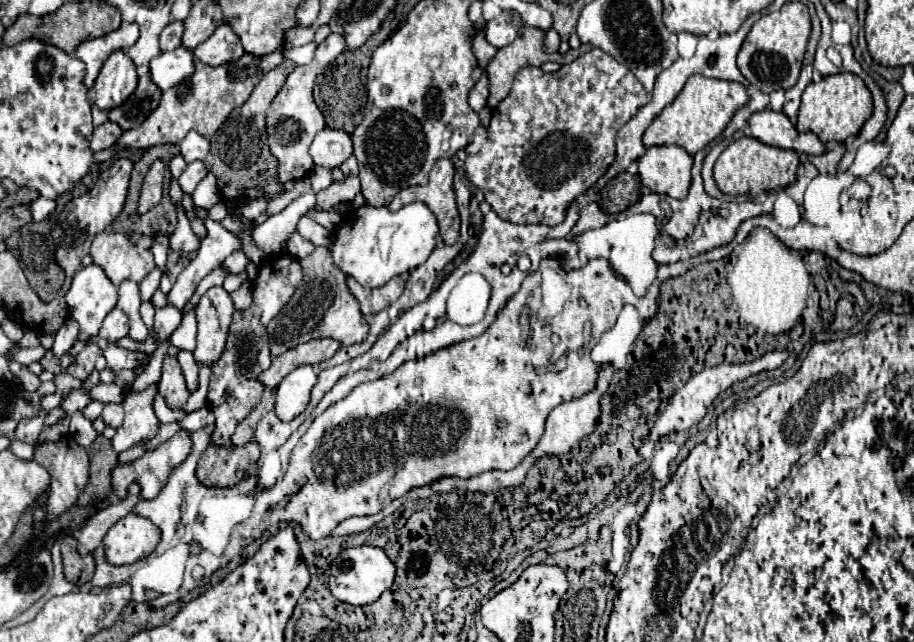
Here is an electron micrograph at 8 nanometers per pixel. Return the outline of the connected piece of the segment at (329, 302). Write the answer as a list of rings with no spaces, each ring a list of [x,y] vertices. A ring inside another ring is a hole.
[[[318,246],[310,256],[300,260],[302,264],[302,286],[290,298],[278,316],[268,324],[270,350],[272,356],[284,354],[286,350],[314,340],[314,338],[334,338],[340,344],[360,344],[368,336],[368,322],[360,312],[358,300],[350,294],[346,286],[346,274],[334,266],[330,250]]]

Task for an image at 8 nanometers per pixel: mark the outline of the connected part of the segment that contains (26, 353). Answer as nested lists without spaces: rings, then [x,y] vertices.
[[[36,346],[36,348],[18,348],[12,356],[14,356],[20,364],[30,366],[32,362],[40,362],[44,354],[46,354],[46,348],[44,348],[44,346]]]

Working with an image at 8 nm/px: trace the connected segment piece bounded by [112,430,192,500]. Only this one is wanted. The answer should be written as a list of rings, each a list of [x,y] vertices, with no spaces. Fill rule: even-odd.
[[[180,430],[180,432],[176,432],[168,442],[164,442],[164,444],[158,446],[156,450],[146,452],[146,454],[144,454],[142,458],[138,458],[136,462],[132,462],[132,464],[120,464],[120,466],[112,472],[112,486],[114,486],[116,496],[124,498],[128,486],[130,486],[132,482],[138,482],[140,488],[142,488],[142,498],[146,498],[146,500],[156,498],[156,496],[160,494],[160,490],[166,486],[166,480],[168,480],[170,472],[172,472],[178,464],[182,464],[182,462],[186,460],[186,456],[190,454],[190,450],[192,450],[190,434],[188,434],[186,430]]]

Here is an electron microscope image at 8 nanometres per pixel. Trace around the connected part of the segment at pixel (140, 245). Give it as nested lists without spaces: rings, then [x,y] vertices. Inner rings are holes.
[[[102,232],[94,238],[90,254],[94,264],[102,266],[116,286],[120,286],[122,280],[134,280],[140,284],[144,276],[156,268],[150,246],[152,236],[142,236],[134,246],[124,234]]]

